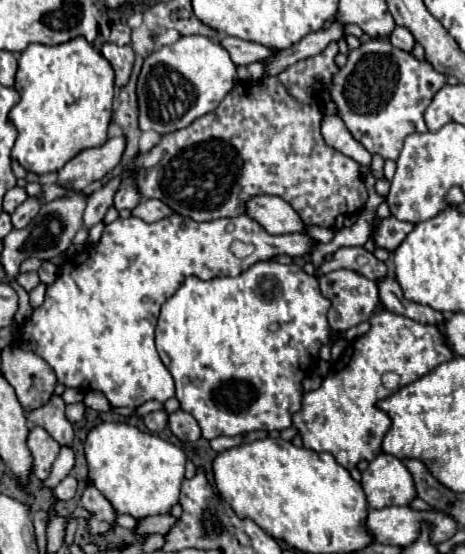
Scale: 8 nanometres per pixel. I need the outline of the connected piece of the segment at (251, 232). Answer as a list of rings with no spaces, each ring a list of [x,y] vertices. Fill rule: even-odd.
[[[172,214],[172,216],[168,216],[168,218],[164,218],[164,220],[158,220],[158,222],[152,222],[152,224],[148,224],[148,222],[144,222],[144,220],[140,220],[140,218],[136,218],[136,216],[118,218],[118,220],[110,222],[110,224],[106,224],[100,242],[98,242],[94,248],[90,248],[88,252],[82,252],[74,262],[66,262],[66,264],[60,266],[58,278],[56,278],[54,284],[50,284],[48,290],[46,290],[46,298],[44,298],[42,308],[36,308],[36,310],[32,312],[32,316],[28,318],[28,322],[24,324],[18,344],[20,344],[24,350],[32,350],[32,352],[36,352],[38,356],[42,356],[42,358],[54,368],[54,372],[56,372],[56,376],[58,376],[58,384],[64,384],[66,388],[78,388],[78,390],[82,390],[82,392],[100,390],[100,392],[104,392],[104,396],[108,398],[108,402],[110,402],[114,408],[122,408],[122,406],[134,406],[134,408],[136,408],[136,406],[144,404],[144,402],[148,402],[148,400],[166,402],[168,398],[174,396],[174,380],[172,380],[172,374],[170,374],[168,368],[162,364],[162,360],[160,360],[160,356],[158,356],[158,352],[156,352],[156,346],[154,346],[154,328],[156,328],[156,322],[158,322],[158,314],[160,314],[162,304],[182,286],[182,282],[184,282],[188,276],[198,276],[200,280],[210,280],[210,278],[216,278],[216,276],[230,276],[230,274],[232,274],[232,276],[238,276],[238,274],[242,274],[244,270],[248,270],[254,262],[258,262],[258,260],[270,260],[270,258],[274,258],[274,256],[278,256],[278,254],[288,254],[288,256],[292,256],[292,258],[306,256],[306,254],[310,254],[310,252],[314,250],[316,244],[318,244],[318,242],[316,242],[314,238],[310,238],[308,234],[302,234],[302,232],[272,236],[272,234],[268,234],[258,222],[250,220],[250,218],[244,216],[244,214],[240,214],[240,216],[236,216],[236,218],[214,220],[214,222],[196,222],[196,220],[190,220],[190,218],[186,218],[186,216]],[[234,240],[240,240],[240,242],[244,242],[244,244],[252,244],[252,246],[254,246],[254,252],[252,252],[250,256],[246,256],[246,258],[236,258],[236,256],[232,254],[232,250],[230,250],[230,246],[232,246]]]

